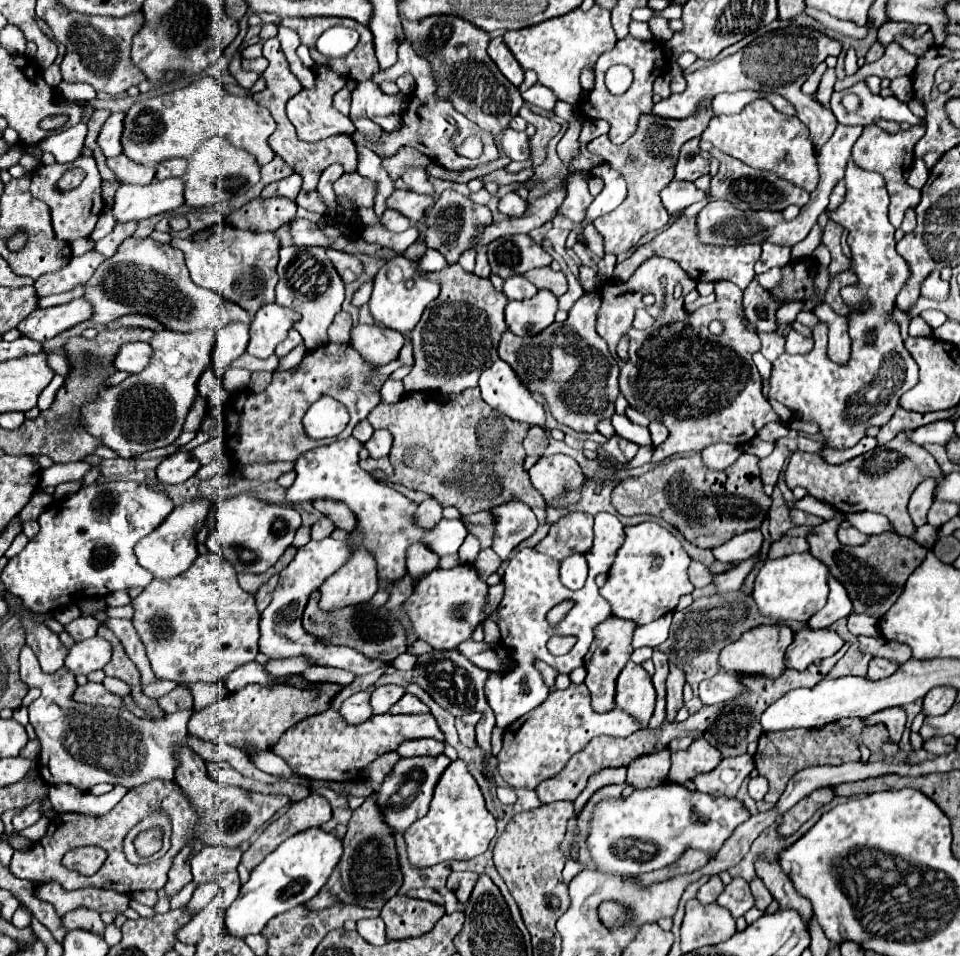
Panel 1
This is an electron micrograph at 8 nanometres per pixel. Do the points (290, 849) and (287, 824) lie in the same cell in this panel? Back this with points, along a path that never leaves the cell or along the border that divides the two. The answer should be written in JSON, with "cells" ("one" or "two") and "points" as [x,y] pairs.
{"cells":"two","points":[[242,885],[247,882],[251,872],[273,850],[276,850],[279,844],[285,842],[287,838],[309,828],[321,827]]}

